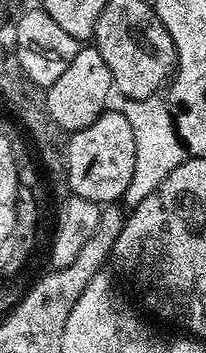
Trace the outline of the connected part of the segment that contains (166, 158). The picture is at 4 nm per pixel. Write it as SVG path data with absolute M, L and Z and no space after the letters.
M162 96L126 100L120 110L132 125L136 141L136 170L123 196L127 207L139 205L186 158L185 145L175 130L173 111Z

